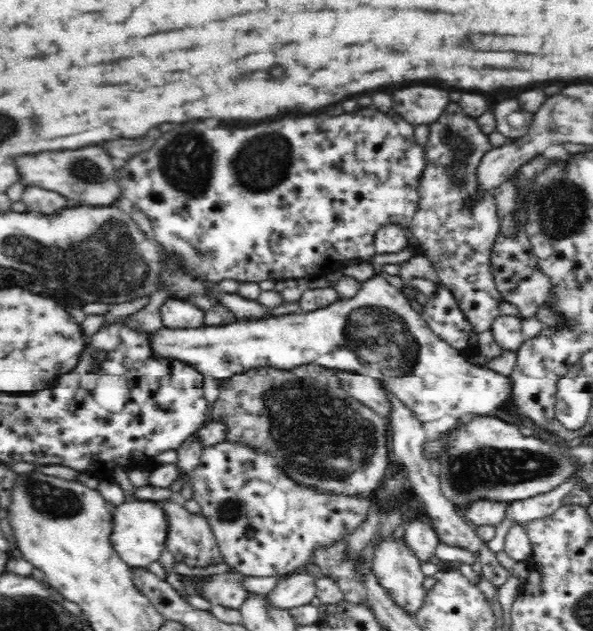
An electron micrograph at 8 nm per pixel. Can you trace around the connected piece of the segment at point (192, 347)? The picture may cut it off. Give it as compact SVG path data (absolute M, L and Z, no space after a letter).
M378 273L367 280L367 282L361 283L361 290L357 292L357 296L353 299L340 299L334 304L327 307L320 307L319 310L315 310L309 313L303 313L298 311L279 317L267 317L265 319L241 319L234 323L227 323L226 325L211 325L211 326L199 326L199 327L179 327L171 328L167 326L161 326L159 330L153 330L147 333L148 344L151 345L151 354L155 357L172 358L180 362L187 362L191 367L194 367L199 373L200 377L203 375L211 376L215 380L223 380L230 378L235 374L242 374L250 369L259 369L262 367L271 366L279 370L292 370L293 368L301 367L303 364L313 363L327 369L339 369L339 371L351 371L357 374L363 374L365 376L371 376L381 383L385 383L385 387L392 390L395 396L408 406L414 413L415 416L422 422L426 423L431 420L441 419L445 415L450 415L455 419L461 418L462 420L469 420L475 416L490 416L490 417L507 417L503 414L504 404L509 400L511 396L511 380L489 368L473 366L467 362L467 356L465 353L457 350L450 343L445 342L439 335L435 334L430 326L427 324L426 319L422 318L421 312L415 312L409 305L407 298L402 294L401 291L394 288L387 280L383 279Z

